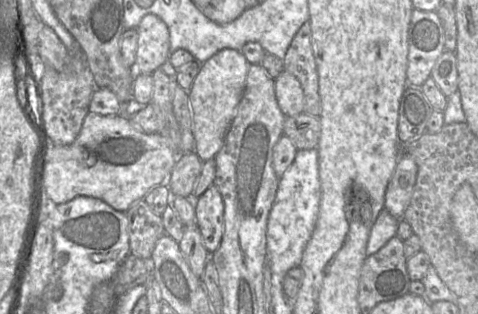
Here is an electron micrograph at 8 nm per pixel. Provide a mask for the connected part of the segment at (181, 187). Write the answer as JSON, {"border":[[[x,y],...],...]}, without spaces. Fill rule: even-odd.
{"border":[[[195,151],[178,155],[172,169],[168,188],[175,196],[193,198],[192,192],[201,174],[203,161]]]}

